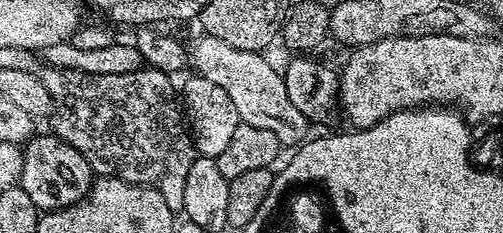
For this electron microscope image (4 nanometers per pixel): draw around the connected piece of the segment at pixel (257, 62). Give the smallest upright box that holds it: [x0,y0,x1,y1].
[192,35,308,146]

